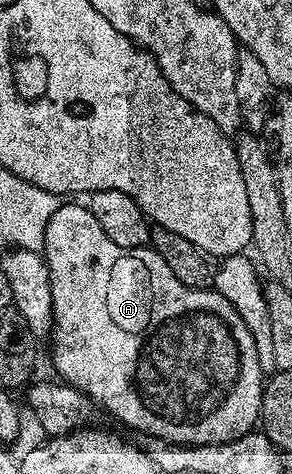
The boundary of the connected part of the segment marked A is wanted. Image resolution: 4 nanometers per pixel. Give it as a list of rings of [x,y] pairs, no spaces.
[[[59,203],[56,214],[48,218],[48,226],[44,230],[44,242],[42,243],[41,255],[46,262],[46,268],[50,271],[51,286],[51,310],[52,334],[54,332],[54,344],[58,349],[54,352],[54,368],[59,372],[65,383],[81,390],[91,401],[103,404],[116,419],[122,424],[127,424],[130,428],[135,428],[138,432],[147,432],[145,435],[159,440],[169,440],[171,444],[223,444],[229,440],[235,440],[248,433],[259,423],[262,410],[262,389],[264,387],[264,373],[260,366],[260,354],[256,350],[254,336],[244,326],[244,318],[234,309],[234,304],[227,300],[222,300],[222,364],[210,364],[210,348],[202,344],[206,336],[202,333],[202,328],[198,325],[198,316],[194,313],[195,289],[184,286],[176,274],[160,258],[160,254],[154,251],[153,247],[144,248],[121,248],[104,234],[104,229],[96,218],[92,218],[89,207],[82,204]]]

